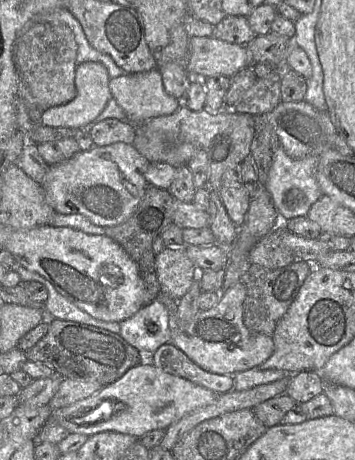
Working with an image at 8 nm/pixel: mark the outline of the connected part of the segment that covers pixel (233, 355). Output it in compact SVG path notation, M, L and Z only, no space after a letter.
M242 281L222 290L221 299L211 309L199 310L192 319L182 321L170 314L171 343L199 367L214 374L235 375L258 368L274 351L272 336L248 329L243 321L246 287Z

